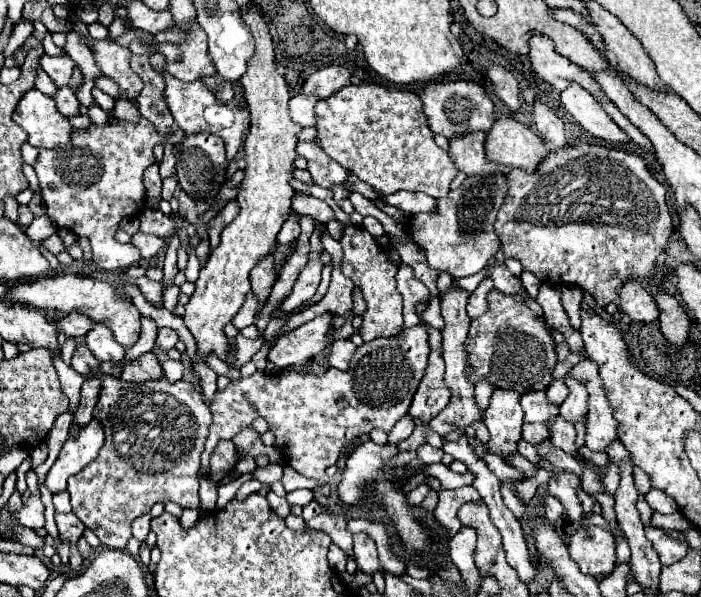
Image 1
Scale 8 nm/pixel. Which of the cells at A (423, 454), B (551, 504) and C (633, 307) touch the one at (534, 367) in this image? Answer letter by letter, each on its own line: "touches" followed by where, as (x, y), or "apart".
A: apart
B: apart
C: apart

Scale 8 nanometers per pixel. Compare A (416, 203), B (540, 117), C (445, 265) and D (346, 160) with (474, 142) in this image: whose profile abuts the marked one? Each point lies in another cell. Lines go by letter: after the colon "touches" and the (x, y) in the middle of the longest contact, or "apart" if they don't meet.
A: apart
B: apart
C: touches (485, 173)
D: touches (453, 161)

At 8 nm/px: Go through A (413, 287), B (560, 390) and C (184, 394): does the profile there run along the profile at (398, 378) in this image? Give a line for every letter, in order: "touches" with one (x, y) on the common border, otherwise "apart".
A: touches (412, 326)
B: apart
C: touches (207, 435)

